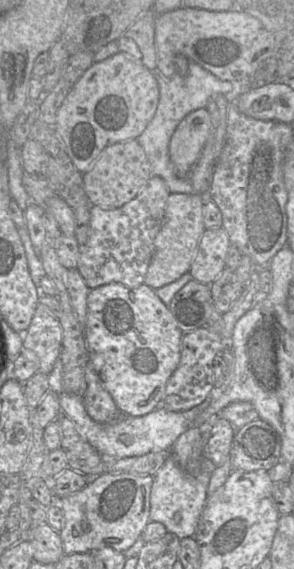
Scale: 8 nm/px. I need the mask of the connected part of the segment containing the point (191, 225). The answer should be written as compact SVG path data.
M171 193L168 197L164 223L154 240L154 252L144 284L158 289L179 279L189 272L199 241L206 230L203 223L203 207L207 195Z

